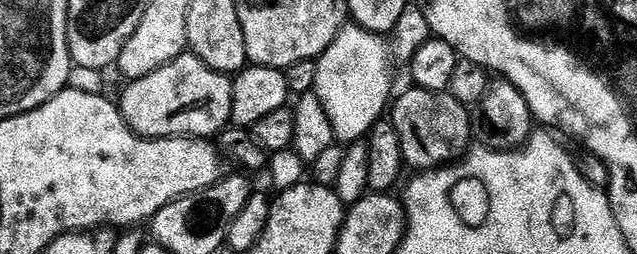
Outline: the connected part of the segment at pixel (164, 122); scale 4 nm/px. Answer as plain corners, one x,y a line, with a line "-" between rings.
185,51
168,65
145,75
145,77
131,80
122,99
118,104
125,121
140,136
149,139
159,137
193,136
196,138
211,138
217,136
227,128
231,122
233,80
216,70
208,68
193,52

